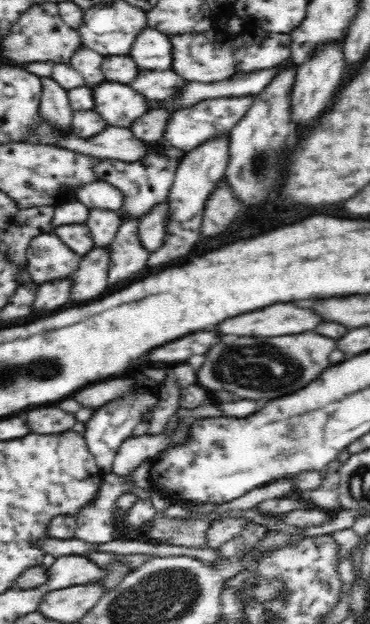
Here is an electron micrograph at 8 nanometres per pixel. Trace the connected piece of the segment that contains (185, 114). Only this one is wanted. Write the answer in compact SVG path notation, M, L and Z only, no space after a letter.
M249 95L207 98L192 108L173 111L164 132L166 143L175 148L180 148L186 153L197 148L200 144L206 143L210 138L229 135L230 130L247 114L253 99L254 96Z

